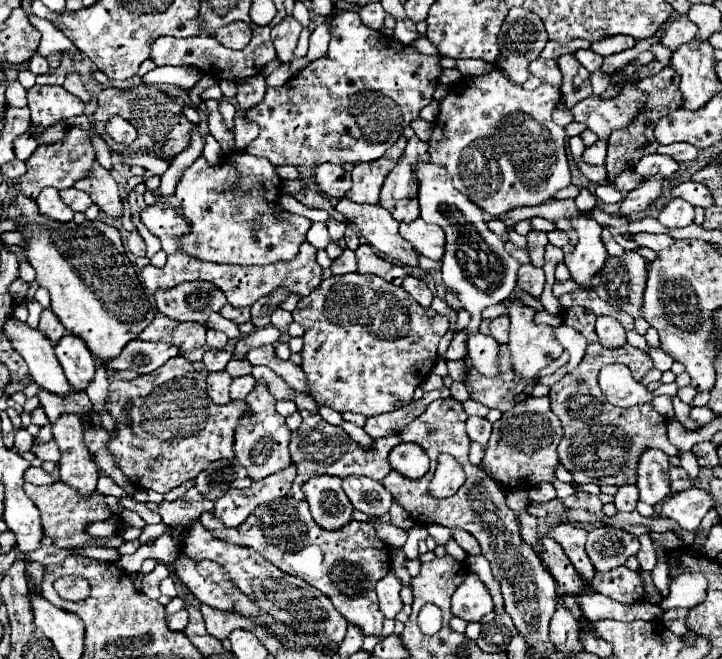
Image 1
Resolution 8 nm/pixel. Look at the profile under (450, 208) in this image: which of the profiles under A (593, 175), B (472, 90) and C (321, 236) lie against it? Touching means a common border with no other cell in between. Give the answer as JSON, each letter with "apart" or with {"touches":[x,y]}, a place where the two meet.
{"A":"apart","B":{"touches":[453,184]},"C":"apart"}

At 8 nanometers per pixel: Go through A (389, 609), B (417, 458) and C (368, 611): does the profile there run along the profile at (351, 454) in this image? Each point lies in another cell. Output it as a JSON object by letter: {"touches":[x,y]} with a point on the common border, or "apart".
{"A":"apart","B":{"touches":[388,455]},"C":{"touches":[295,498]}}

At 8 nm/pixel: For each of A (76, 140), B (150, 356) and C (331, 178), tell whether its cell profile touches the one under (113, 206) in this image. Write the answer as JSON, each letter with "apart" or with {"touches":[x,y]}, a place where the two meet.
{"A":{"touches":[87,173]},"B":"apart","C":"apart"}

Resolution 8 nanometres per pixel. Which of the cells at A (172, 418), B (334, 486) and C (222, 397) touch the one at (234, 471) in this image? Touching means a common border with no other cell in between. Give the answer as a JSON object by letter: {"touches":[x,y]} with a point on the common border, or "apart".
{"A":{"touches":[213,462]},"B":"apart","C":"apart"}

